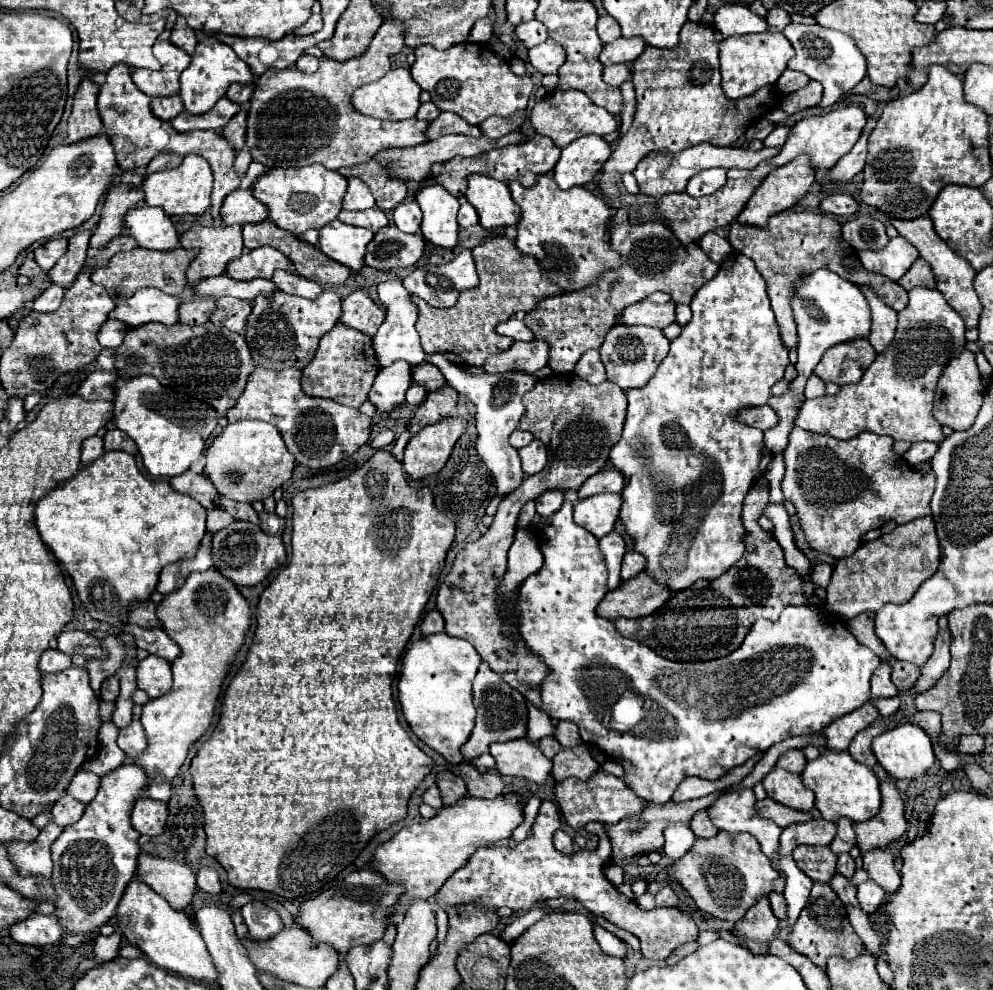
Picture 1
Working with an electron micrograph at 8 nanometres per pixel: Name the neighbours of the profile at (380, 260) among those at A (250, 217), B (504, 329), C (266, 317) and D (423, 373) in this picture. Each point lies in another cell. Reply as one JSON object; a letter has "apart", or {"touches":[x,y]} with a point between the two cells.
{"A":"apart","B":"apart","C":"apart","D":"apart"}

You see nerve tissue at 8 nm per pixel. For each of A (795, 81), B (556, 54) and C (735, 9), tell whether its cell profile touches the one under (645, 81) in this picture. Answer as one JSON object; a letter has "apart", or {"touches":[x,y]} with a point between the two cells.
{"A":{"touches":[779,89]},"B":"apart","C":{"touches":[718,30]}}

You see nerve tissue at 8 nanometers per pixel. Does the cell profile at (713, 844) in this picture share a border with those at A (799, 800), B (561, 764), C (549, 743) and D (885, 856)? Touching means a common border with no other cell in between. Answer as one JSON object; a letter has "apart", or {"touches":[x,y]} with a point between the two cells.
{"A":"apart","B":"apart","C":"apart","D":"apart"}

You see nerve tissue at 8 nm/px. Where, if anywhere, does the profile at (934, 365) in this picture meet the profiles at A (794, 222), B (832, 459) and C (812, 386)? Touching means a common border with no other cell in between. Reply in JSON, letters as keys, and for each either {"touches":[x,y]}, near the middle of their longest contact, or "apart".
{"A":{"touches":[907,302]},"B":{"touches":[843,439]},"C":{"touches":[816,397]}}

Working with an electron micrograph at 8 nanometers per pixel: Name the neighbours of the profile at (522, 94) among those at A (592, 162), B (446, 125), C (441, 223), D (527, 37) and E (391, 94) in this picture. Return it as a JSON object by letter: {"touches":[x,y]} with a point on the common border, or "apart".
{"A":"apart","B":{"touches":[460,117]},"C":"apart","D":"apart","E":{"touches":[414,79]}}

